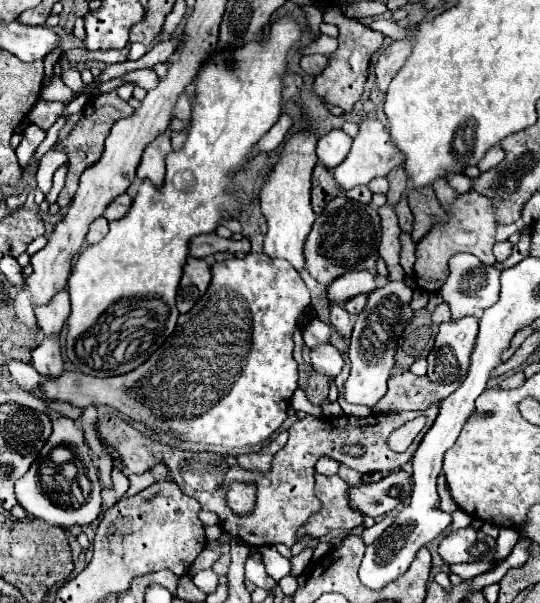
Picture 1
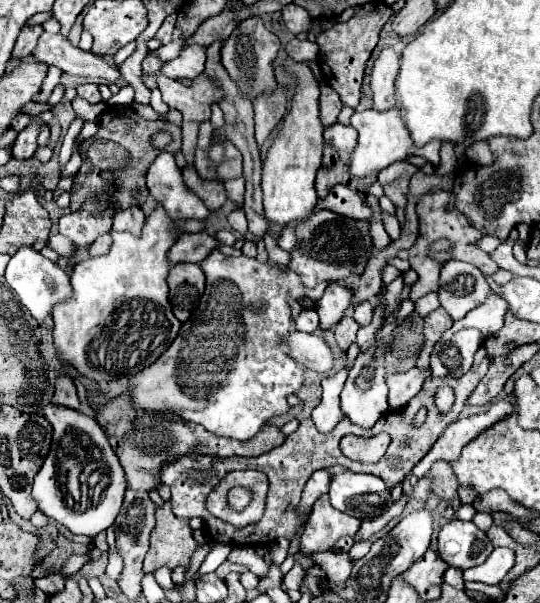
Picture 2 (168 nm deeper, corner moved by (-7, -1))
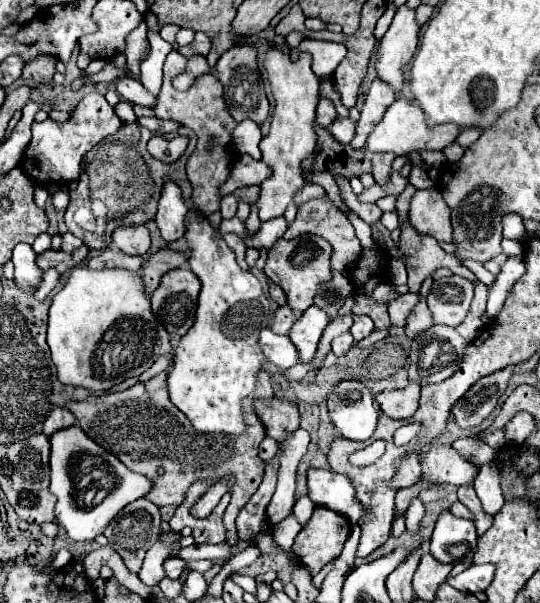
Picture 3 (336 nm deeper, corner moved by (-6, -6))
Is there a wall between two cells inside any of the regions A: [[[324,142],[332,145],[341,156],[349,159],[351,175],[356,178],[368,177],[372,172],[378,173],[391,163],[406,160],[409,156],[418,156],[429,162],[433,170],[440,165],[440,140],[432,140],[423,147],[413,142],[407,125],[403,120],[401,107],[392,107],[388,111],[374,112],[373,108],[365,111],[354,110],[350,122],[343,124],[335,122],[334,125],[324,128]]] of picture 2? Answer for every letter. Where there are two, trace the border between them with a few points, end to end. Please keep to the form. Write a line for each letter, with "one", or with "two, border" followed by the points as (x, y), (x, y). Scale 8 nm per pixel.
A: two, border (348, 123), (357, 134), (356, 145), (348, 157)

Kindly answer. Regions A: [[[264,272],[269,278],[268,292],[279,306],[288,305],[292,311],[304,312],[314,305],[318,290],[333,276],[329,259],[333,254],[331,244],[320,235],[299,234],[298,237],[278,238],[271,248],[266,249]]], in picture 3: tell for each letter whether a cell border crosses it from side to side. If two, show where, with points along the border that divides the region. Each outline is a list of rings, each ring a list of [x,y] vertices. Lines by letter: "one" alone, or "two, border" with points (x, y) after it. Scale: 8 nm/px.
A: two, border (269, 280), (284, 292), (287, 304)

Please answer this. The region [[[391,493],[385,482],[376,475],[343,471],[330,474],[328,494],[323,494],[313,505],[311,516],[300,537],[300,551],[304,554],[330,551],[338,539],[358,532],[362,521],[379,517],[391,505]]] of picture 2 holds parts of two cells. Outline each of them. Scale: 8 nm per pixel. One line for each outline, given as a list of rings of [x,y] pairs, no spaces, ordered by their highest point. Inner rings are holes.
[[[350,470],[330,474],[328,497],[332,507],[361,521],[379,517],[392,503],[380,477]]]
[[[328,494],[313,505],[311,516],[300,537],[300,551],[304,554],[330,551],[338,539],[358,532],[362,521],[332,507]]]

